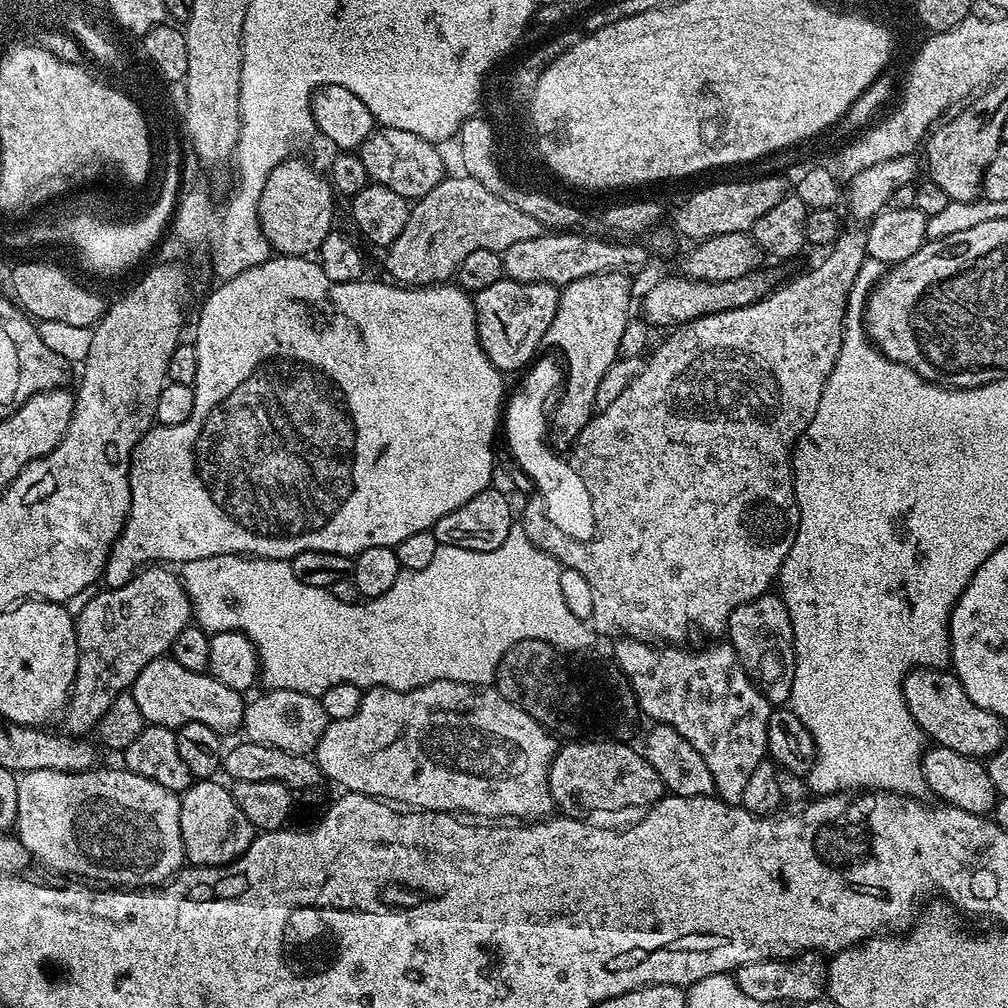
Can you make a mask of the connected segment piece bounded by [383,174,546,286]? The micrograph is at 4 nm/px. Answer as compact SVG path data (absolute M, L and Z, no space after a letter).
M449 175L430 194L411 205L402 234L383 253L384 268L400 286L427 286L451 281L464 258L474 250L494 250L501 254L514 242L543 236L545 229L538 218L522 214L518 206L510 206L498 194L490 194L473 176Z

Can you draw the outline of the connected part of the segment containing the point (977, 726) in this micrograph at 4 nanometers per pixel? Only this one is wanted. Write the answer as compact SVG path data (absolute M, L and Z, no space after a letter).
M913 670L904 678L906 706L929 741L963 756L987 758L1005 747L1004 724L990 710L982 710L960 685L960 679L948 670Z

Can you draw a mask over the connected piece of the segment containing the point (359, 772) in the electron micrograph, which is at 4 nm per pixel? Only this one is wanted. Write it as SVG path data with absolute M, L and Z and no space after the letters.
M435 680L408 692L393 688L367 689L353 717L329 723L318 742L314 759L321 773L341 784L341 789L374 796L396 806L467 814L492 822L499 821L496 820L499 816L513 816L516 822L535 822L553 815L548 771L558 743L548 732L551 731L530 718L526 710L514 706L514 702L506 702L495 687Z

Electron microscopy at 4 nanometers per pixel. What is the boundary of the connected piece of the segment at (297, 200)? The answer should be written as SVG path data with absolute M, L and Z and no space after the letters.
M289 158L283 160L266 178L266 184L262 186L260 201L257 202L258 218L260 219L260 229L262 234L268 240L268 247L273 253L281 256L307 256L319 253L322 242L334 230L332 224L332 211L335 210L336 204L332 201L334 189L327 179L324 180L307 164L304 160L295 160Z

